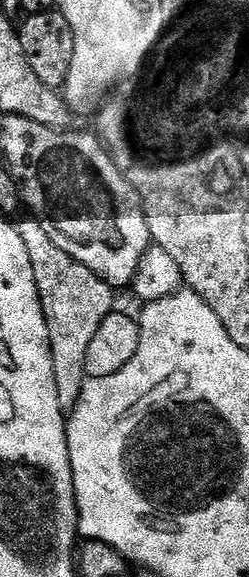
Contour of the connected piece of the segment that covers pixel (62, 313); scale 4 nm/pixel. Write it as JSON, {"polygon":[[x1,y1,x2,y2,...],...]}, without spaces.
{"polygon":[[35,217,19,220,20,236,26,244,30,265,34,265,34,281,38,285,38,297,46,317,50,333,50,353,54,361,54,385,58,385,58,401,65,409,75,407,80,399,86,378,86,349,98,325,112,314,113,288,102,277,98,277,86,265,74,261,70,253,62,253,54,241,50,241,46,229]]}

